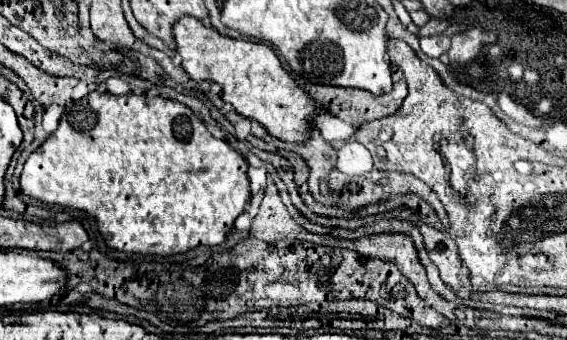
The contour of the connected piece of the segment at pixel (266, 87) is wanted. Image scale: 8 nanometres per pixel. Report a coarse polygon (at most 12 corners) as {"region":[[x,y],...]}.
{"region":[[196,17],[174,25],[194,81],[284,141],[306,141],[320,105],[266,43]]}

